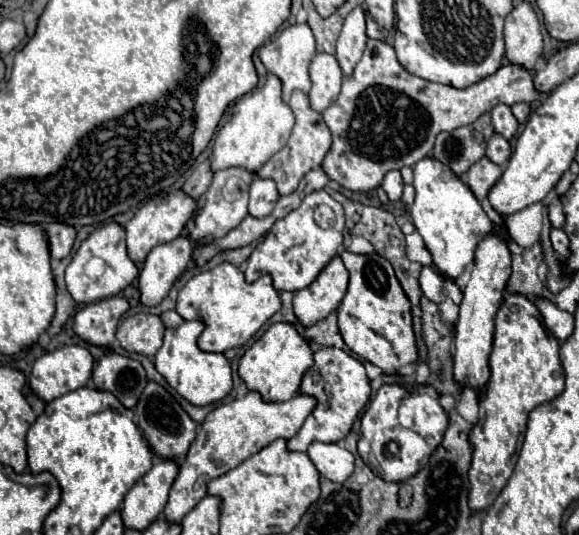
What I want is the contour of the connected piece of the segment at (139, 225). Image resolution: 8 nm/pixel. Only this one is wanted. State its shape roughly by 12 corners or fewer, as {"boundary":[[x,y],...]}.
{"boundary":[[183,190],[155,196],[125,226],[139,264],[177,238],[195,200]]}

